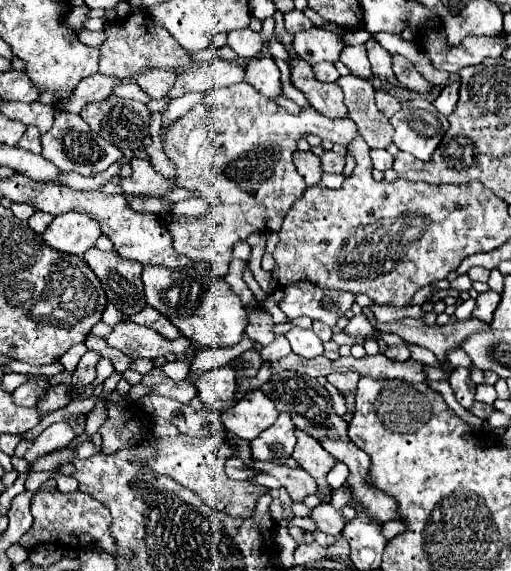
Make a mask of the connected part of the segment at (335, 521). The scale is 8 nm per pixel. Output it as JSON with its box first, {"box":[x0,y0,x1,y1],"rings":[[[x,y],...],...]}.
{"box":[309,503,345,535],"rings":[[[321,503],[315,509],[311,509],[309,519],[313,519],[317,529],[327,533],[327,535],[339,535],[343,531],[343,527],[345,527],[345,519],[329,503]]]}

